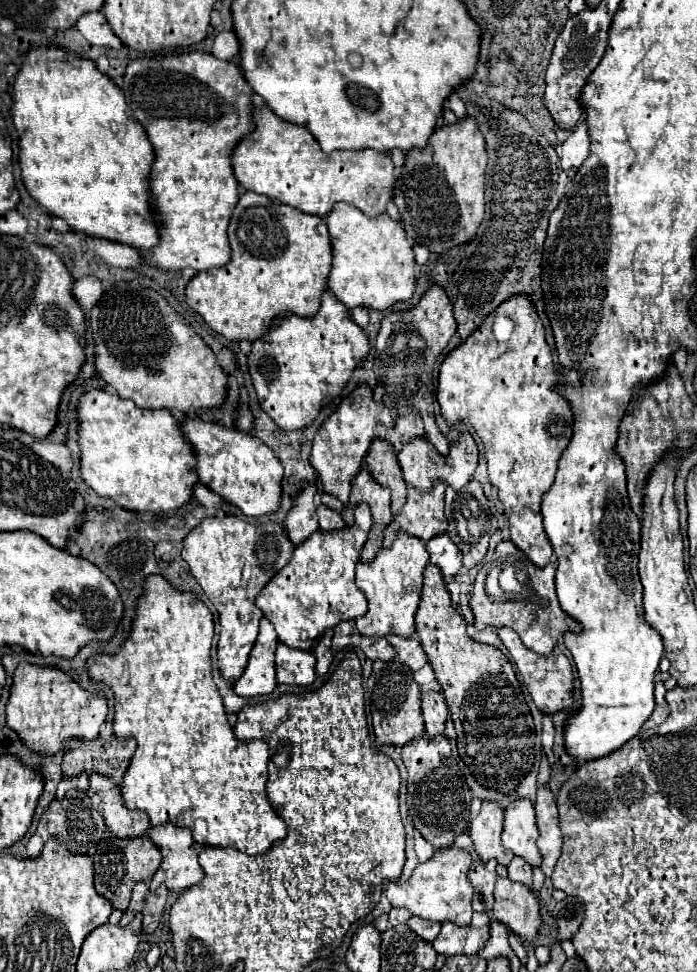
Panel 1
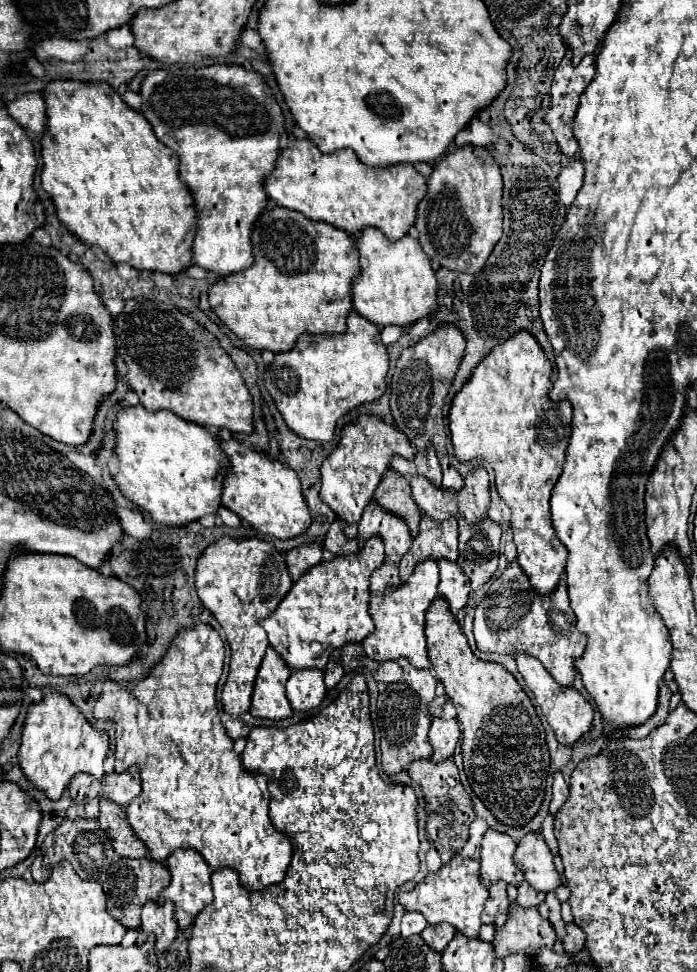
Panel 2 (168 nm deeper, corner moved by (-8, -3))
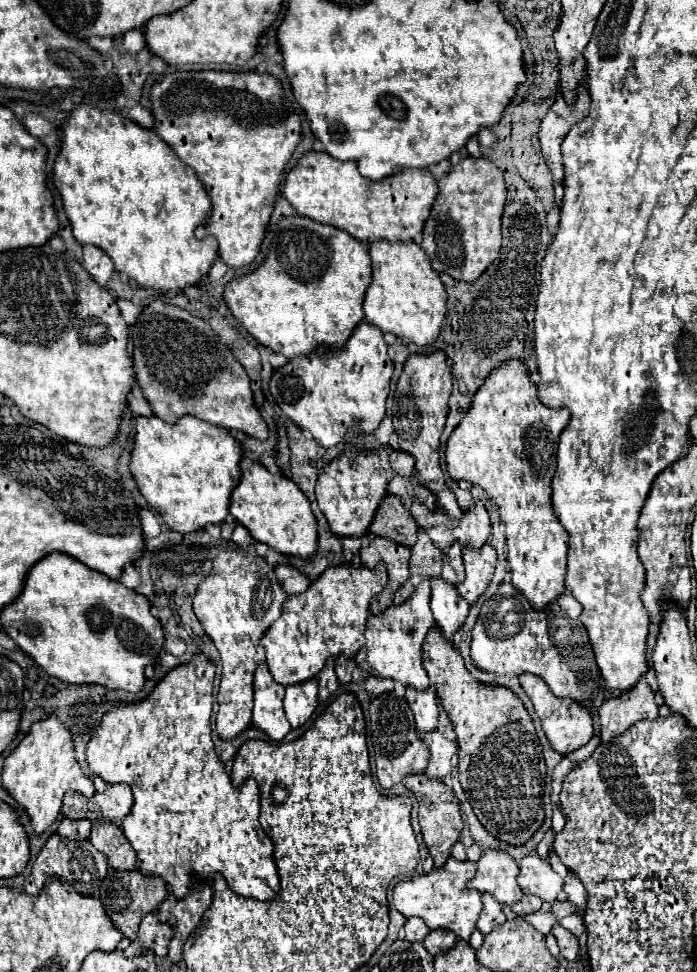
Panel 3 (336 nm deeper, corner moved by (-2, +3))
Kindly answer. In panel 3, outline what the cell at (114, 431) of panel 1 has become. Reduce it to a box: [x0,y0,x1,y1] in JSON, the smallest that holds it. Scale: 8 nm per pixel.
[130,415,240,533]

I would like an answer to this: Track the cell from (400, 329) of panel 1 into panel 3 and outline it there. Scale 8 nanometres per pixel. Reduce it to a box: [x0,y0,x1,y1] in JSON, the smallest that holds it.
[392,351,462,517]

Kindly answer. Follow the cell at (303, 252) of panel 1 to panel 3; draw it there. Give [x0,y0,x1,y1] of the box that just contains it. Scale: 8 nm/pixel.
[224,215,372,359]

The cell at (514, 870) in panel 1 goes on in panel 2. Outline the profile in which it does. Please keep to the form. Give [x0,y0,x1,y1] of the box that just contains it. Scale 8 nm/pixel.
[518,881,544,907]

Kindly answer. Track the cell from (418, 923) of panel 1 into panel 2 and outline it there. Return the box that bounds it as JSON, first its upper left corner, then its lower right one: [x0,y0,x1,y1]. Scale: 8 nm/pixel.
[422,923,456,953]

